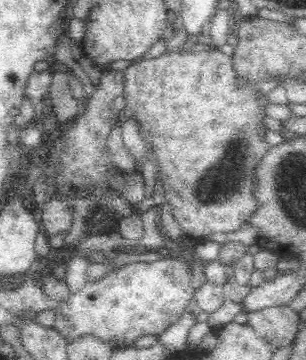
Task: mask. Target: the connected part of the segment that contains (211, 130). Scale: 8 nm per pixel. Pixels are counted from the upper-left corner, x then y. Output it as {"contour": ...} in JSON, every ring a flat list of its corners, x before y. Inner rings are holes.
{"contour":[[179,46,174,48,173,51,164,52,158,57,150,57,150,59,136,60,134,63,130,64,126,69,124,69,124,79,125,89,123,93,123,98,125,101,124,106,124,119,125,121,130,121,133,119,137,123,137,130,144,141,146,148,146,157,148,161,154,165,156,170,156,181,160,181,162,185,162,201,166,202,166,205,171,205,172,207,172,217,176,220,178,225,181,227,182,231,186,236,191,236,192,238,209,238,214,235,214,233,226,233,236,232,261,209,260,201,256,199,256,171,258,165,262,163,264,155,268,155,268,151,272,149,272,145,268,143,266,139,266,119,268,119,268,113,266,113,266,107,268,105,287,105,289,103,286,97,286,90,284,86,278,85,268,93,262,93,260,91,260,86,240,78,234,70,234,58,230,55,226,55,218,49,208,49,208,50,185,50,185,47]]}

